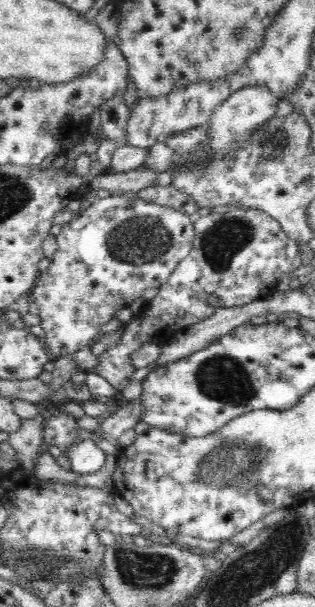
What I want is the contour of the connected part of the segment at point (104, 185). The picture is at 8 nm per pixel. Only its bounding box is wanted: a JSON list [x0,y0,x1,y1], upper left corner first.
[91,166,159,192]

